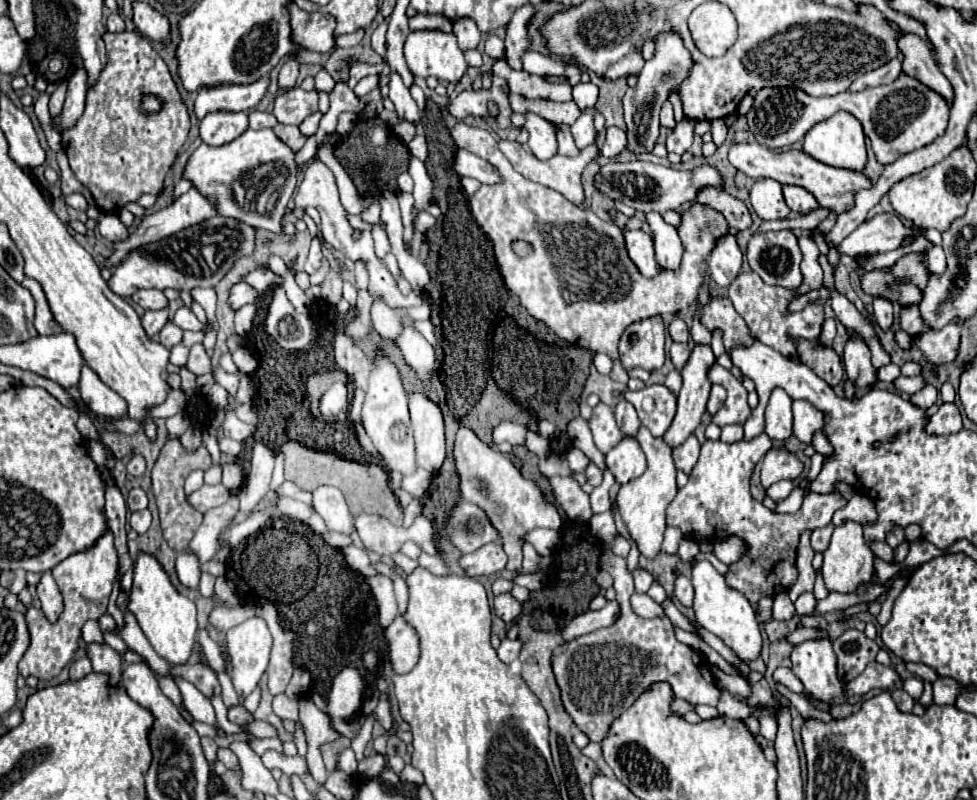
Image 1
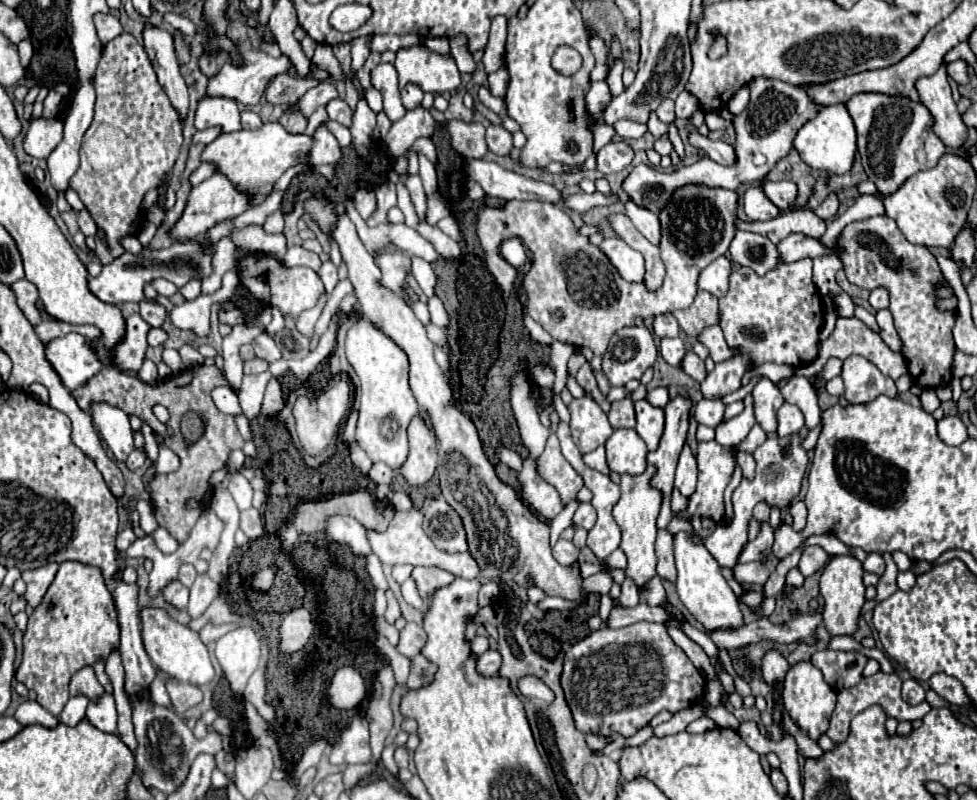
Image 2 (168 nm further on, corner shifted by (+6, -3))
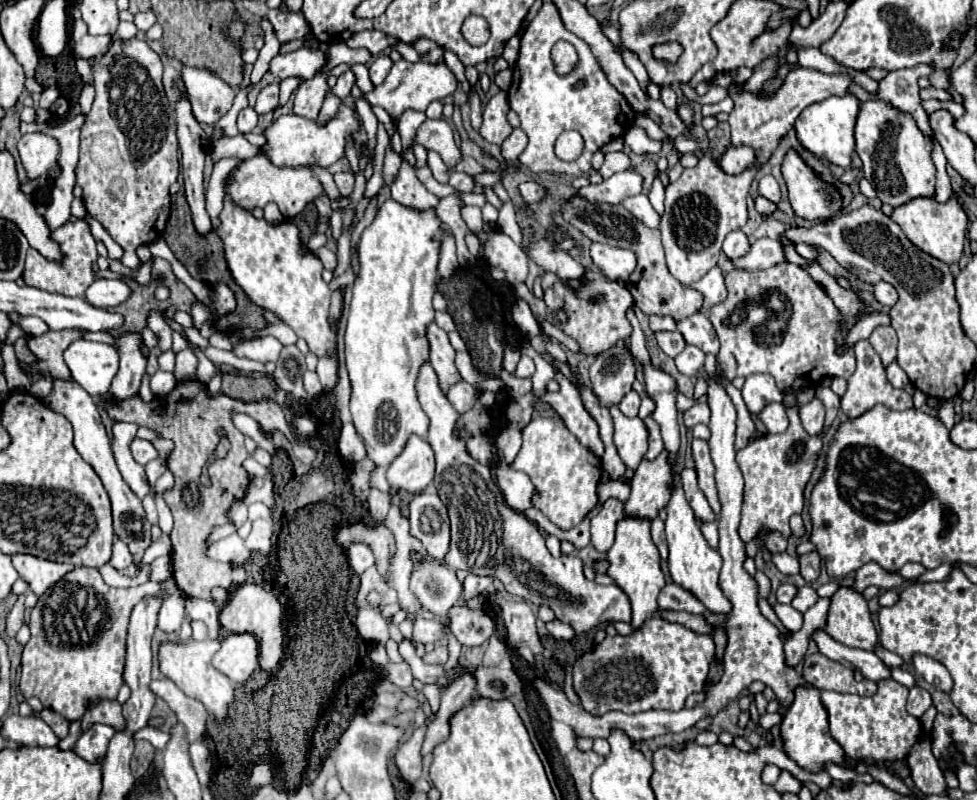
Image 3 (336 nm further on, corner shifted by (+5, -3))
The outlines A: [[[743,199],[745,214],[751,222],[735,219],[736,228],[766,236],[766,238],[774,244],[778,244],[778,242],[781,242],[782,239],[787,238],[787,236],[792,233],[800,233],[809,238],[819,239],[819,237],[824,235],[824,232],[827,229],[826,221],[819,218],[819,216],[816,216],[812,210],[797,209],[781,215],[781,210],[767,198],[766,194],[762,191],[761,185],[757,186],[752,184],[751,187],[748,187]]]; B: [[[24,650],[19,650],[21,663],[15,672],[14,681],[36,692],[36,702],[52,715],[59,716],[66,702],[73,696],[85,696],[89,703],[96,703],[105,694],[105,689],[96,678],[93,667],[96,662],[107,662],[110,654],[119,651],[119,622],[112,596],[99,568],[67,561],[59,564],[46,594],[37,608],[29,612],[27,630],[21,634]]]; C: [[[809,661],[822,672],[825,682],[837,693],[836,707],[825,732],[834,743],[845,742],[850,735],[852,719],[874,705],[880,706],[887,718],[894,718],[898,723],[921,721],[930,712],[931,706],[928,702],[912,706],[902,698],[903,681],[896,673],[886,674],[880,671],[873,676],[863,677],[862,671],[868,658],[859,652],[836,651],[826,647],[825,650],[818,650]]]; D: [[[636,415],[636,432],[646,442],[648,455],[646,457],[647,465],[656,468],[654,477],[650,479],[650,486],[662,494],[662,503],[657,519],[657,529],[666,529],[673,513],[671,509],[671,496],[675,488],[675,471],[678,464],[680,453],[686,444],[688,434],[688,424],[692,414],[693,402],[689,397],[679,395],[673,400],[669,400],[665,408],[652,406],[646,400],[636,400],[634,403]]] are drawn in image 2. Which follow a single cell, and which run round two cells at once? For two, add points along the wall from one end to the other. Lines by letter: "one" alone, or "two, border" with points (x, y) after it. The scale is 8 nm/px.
A: two, border (780, 215), (778, 214), (771, 219), (751, 221)
B: two, border (92, 667), (90, 665), (82, 667), (69, 680), (68, 692), (70, 697)
C: two, border (863, 677), (854, 685), (844, 687), (836, 692)
D: two, border (663, 408), (663, 430), (656, 449), (649, 452)

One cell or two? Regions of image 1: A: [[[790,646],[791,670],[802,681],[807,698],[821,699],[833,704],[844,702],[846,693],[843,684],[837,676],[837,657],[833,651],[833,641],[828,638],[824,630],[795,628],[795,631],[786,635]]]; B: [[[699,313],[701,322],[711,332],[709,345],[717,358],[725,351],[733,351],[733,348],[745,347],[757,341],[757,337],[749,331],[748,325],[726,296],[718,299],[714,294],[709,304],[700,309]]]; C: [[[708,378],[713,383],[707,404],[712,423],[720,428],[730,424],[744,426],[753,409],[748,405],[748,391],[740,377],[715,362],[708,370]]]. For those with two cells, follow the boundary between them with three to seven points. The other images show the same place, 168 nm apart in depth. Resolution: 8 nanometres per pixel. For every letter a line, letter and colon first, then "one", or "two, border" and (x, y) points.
A: two, border (827, 636), (802, 640), (791, 648)
B: two, border (711, 332), (715, 327), (722, 332), (722, 342), (725, 350)
C: two, border (713, 384), (718, 383), (726, 391), (726, 397), (723, 400), (722, 406), (712, 416)

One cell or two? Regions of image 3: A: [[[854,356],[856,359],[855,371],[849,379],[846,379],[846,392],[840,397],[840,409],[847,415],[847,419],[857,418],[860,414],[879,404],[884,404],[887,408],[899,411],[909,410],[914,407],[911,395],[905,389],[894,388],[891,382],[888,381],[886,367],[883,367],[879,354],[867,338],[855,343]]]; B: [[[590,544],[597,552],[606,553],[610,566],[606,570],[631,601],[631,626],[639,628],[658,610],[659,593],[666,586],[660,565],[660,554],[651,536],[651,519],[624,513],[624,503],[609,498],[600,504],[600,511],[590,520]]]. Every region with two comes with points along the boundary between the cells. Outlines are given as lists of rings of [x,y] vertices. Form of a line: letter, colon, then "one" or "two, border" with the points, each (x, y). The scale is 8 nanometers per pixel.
A: one
B: two, border (624, 513), (615, 523), (613, 543), (605, 552)

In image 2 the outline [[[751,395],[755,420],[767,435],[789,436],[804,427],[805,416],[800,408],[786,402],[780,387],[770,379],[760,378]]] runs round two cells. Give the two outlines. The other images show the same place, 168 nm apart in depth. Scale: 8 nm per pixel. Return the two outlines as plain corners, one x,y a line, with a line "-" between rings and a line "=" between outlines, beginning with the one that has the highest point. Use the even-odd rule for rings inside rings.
760,378
752,390
753,412
755,420
767,435
775,435
777,430
776,412
784,404
780,387
768,378
=
784,402
776,412
777,430
775,435
779,437
799,433
805,425
805,416
798,406

